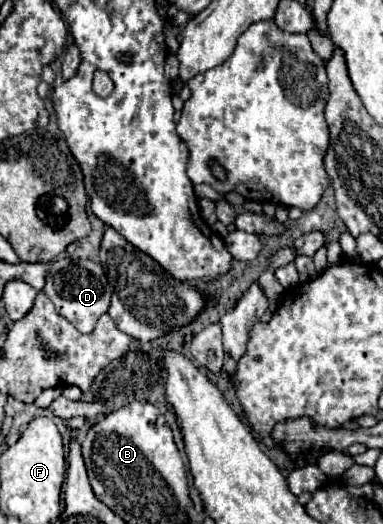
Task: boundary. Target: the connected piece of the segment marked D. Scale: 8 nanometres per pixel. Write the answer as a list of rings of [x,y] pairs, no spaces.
[[[58,258],[50,264],[50,272],[46,276],[44,292],[54,302],[58,314],[62,314],[76,330],[90,334],[102,314],[108,312],[112,286],[106,280],[102,266],[94,260],[74,260],[74,258]]]

